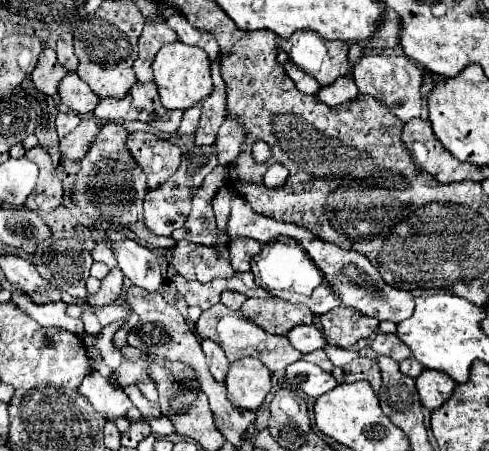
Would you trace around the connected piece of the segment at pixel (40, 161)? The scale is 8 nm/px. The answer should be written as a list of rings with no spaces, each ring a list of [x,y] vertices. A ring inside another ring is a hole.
[[[37,145],[27,151],[25,157],[39,167],[39,181],[25,205],[37,211],[55,211],[63,203],[63,187],[59,177],[55,175],[55,167],[51,163],[49,153]]]

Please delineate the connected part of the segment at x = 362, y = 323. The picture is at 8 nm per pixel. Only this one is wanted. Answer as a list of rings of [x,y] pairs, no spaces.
[[[337,307],[327,311],[325,315],[319,317],[323,335],[329,345],[339,345],[349,349],[355,345],[359,339],[367,339],[377,331],[379,319],[359,315],[351,307]]]

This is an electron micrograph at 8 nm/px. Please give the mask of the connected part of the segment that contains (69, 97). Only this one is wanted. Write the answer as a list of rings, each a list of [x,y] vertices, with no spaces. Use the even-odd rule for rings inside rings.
[[[69,73],[67,79],[59,85],[59,97],[63,105],[79,115],[91,115],[99,103],[99,95],[95,95],[75,73]]]

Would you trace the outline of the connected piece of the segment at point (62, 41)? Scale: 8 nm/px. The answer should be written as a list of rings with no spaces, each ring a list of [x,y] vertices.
[[[63,33],[63,35],[59,37],[55,51],[57,51],[57,59],[59,59],[59,63],[61,63],[63,67],[67,67],[69,71],[75,71],[75,69],[77,69],[79,59],[77,59],[77,55],[75,55],[75,51],[73,51],[73,35],[71,35],[71,33]]]

